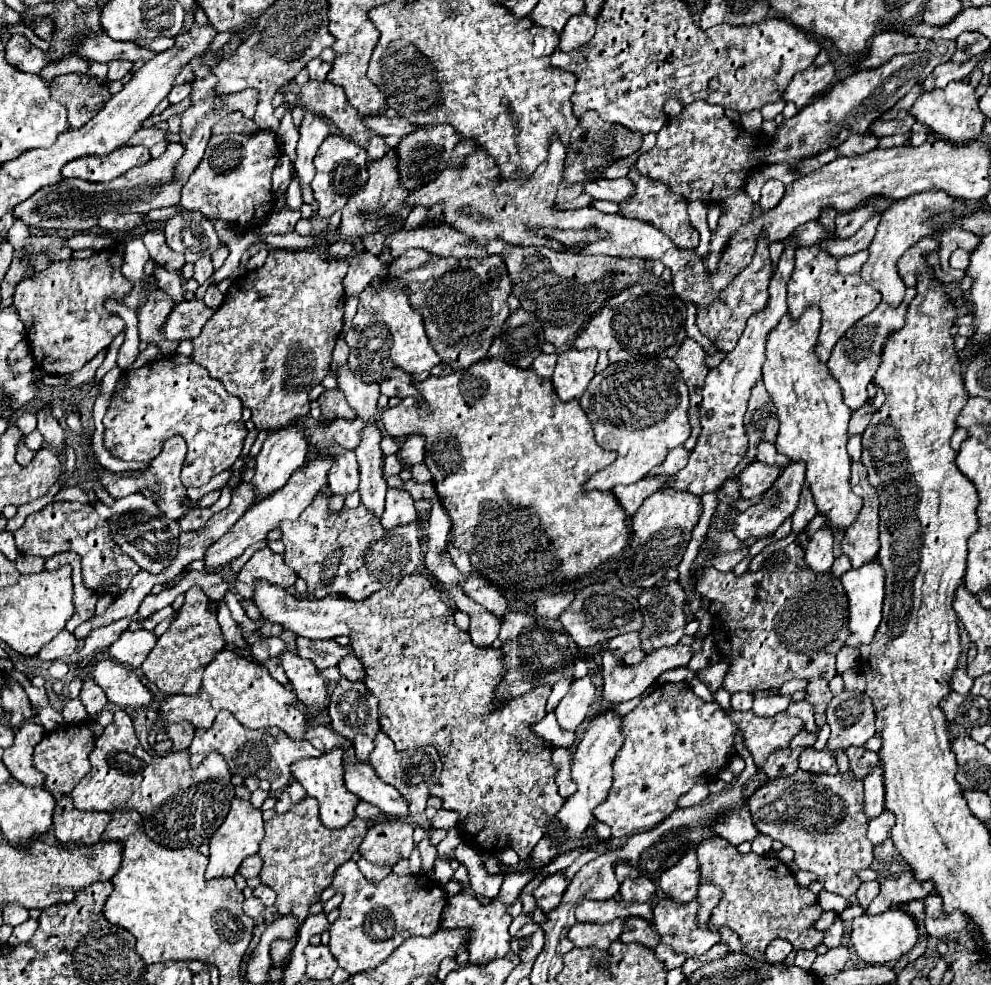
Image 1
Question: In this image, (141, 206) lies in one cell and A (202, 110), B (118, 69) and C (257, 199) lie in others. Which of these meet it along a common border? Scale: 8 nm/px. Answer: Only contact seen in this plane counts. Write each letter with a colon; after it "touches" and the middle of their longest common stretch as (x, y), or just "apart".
A: touches (176, 162)
B: apart
C: touches (180, 194)

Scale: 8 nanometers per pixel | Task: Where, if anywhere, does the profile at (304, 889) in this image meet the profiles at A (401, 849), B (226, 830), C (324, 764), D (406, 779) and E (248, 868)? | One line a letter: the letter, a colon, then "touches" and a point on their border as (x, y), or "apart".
A: touches (363, 837)
B: touches (263, 837)
C: touches (321, 819)
D: apart
E: touches (262, 863)

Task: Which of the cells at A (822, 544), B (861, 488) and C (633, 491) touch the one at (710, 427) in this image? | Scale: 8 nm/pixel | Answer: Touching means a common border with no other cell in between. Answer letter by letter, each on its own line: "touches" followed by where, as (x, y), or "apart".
A: apart
B: apart
C: touches (667, 483)

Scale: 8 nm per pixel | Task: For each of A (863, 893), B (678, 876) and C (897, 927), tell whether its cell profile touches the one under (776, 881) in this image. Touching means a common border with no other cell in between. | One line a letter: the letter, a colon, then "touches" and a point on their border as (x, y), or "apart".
A: apart
B: touches (699, 864)
C: apart

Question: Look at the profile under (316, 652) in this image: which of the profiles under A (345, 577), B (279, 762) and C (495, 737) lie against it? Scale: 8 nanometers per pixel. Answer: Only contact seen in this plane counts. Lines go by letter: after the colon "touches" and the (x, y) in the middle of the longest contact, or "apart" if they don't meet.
A: apart
B: apart
C: touches (315, 639)

